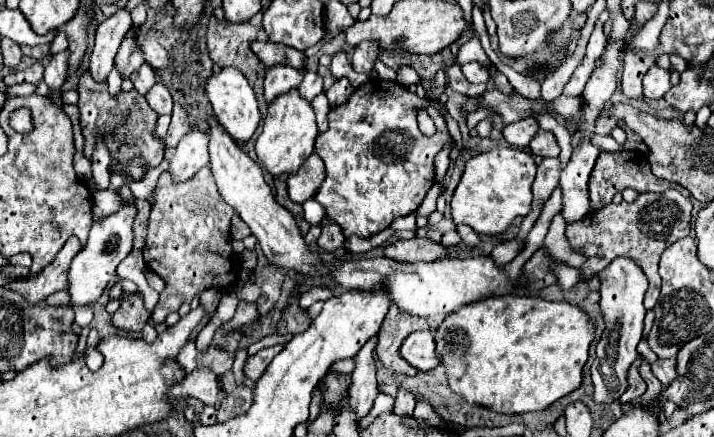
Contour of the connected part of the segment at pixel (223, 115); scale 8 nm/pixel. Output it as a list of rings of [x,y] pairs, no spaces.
[[[229,66],[229,68],[221,68],[217,74],[213,72],[205,82],[205,96],[211,102],[215,118],[219,120],[219,124],[227,130],[227,134],[235,142],[247,142],[253,136],[261,116],[257,110],[257,100],[255,100],[253,88],[247,82],[247,78],[241,74],[241,70]]]

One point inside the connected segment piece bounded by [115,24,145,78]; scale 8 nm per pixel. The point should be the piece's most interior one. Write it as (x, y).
(129, 58)

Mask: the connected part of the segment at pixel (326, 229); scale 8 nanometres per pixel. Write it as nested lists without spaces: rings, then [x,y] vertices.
[[[323,218],[323,232],[317,240],[317,246],[321,246],[321,250],[335,252],[339,246],[343,246],[343,242],[345,242],[345,236],[341,226],[331,218]]]

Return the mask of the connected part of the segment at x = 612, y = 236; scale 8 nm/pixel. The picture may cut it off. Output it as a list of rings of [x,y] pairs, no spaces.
[[[669,190],[663,194],[651,194],[651,192],[639,194],[639,198],[633,204],[627,202],[621,202],[619,206],[609,204],[599,212],[589,212],[583,220],[571,222],[567,226],[567,240],[573,250],[579,250],[585,256],[589,256],[587,264],[581,268],[585,280],[601,272],[617,256],[635,258],[639,266],[645,268],[645,274],[649,278],[645,308],[651,310],[661,290],[661,276],[657,272],[659,258],[663,250],[667,250],[671,244],[675,244],[681,238],[687,238],[689,230],[691,230],[691,200],[677,190]]]

